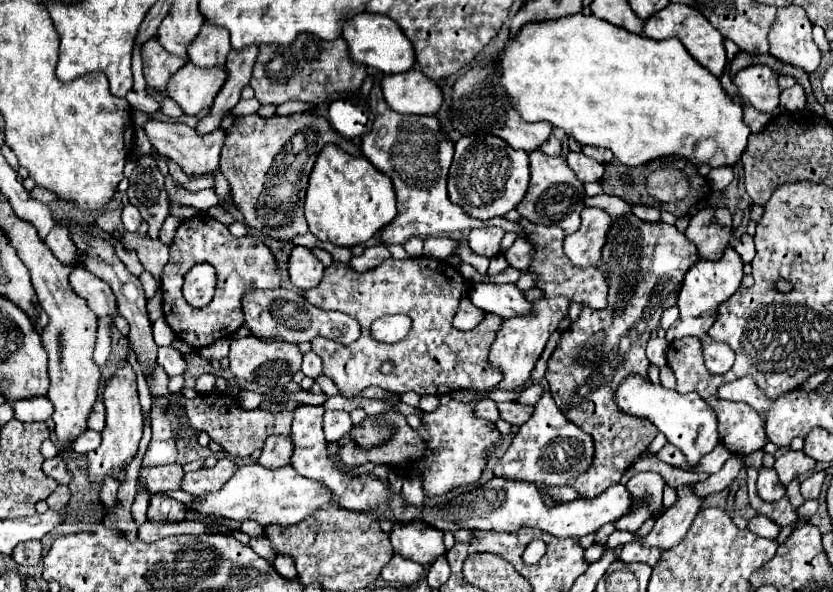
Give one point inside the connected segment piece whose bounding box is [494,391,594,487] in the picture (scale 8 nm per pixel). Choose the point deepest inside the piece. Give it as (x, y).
(548, 450)

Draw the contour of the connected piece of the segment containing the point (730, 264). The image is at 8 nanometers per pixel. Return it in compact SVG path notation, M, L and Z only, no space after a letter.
M726 247L724 255L720 261L704 261L700 259L698 263L694 263L686 277L684 277L684 283L682 283L682 289L680 289L680 295L678 295L678 307L680 307L680 321L676 321L676 325L672 325L668 331L666 331L666 341L672 343L676 339L682 339L682 337L698 337L698 339L704 339L708 335L708 329L712 327L714 319L716 319L716 313L718 313L718 307L720 303L724 303L742 283L742 259L740 255L732 249L732 247Z

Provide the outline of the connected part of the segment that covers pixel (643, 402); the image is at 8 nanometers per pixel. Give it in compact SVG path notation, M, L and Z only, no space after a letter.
M630 375L626 381L622 381L620 389L616 391L616 403L626 413L652 421L658 427L658 431L662 431L666 435L668 443L672 443L674 447L678 447L684 453L690 467L696 467L700 463L700 459L718 445L716 413L712 413L710 405L698 393L680 395L678 391L664 389L662 385L654 385L652 381Z

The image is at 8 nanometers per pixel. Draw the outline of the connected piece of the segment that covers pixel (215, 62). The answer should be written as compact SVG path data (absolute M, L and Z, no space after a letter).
M204 23L200 37L190 45L190 61L198 67L226 67L226 57L232 51L226 29L216 29Z

